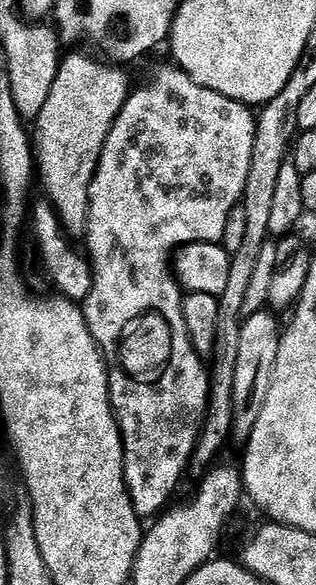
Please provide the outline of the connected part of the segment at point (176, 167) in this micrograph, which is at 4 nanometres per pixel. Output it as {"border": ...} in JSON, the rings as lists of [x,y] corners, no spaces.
{"border":[[[171,69],[162,71],[149,86],[144,86],[141,90],[133,89],[129,93],[118,120],[112,125],[96,175],[92,178],[92,186],[88,190],[89,219],[86,235],[88,234],[88,246],[92,249],[90,265],[94,281],[92,291],[83,299],[82,309],[88,320],[88,327],[110,367],[109,389],[112,392],[112,406],[120,423],[120,434],[124,438],[124,478],[128,481],[128,490],[135,504],[136,513],[141,516],[159,515],[173,501],[171,498],[176,485],[183,480],[184,473],[189,473],[192,454],[196,450],[200,434],[204,431],[204,419],[208,417],[208,399],[212,396],[209,367],[206,362],[204,366],[203,360],[200,359],[203,358],[201,351],[197,350],[192,337],[188,335],[188,325],[184,319],[185,295],[180,283],[176,281],[173,258],[181,246],[188,246],[191,242],[220,242],[223,239],[223,234],[228,230],[228,221],[232,218],[232,209],[235,206],[237,209],[241,205],[248,189],[258,121],[257,115],[251,114],[248,111],[251,109],[245,103],[198,84],[184,70]]]}

